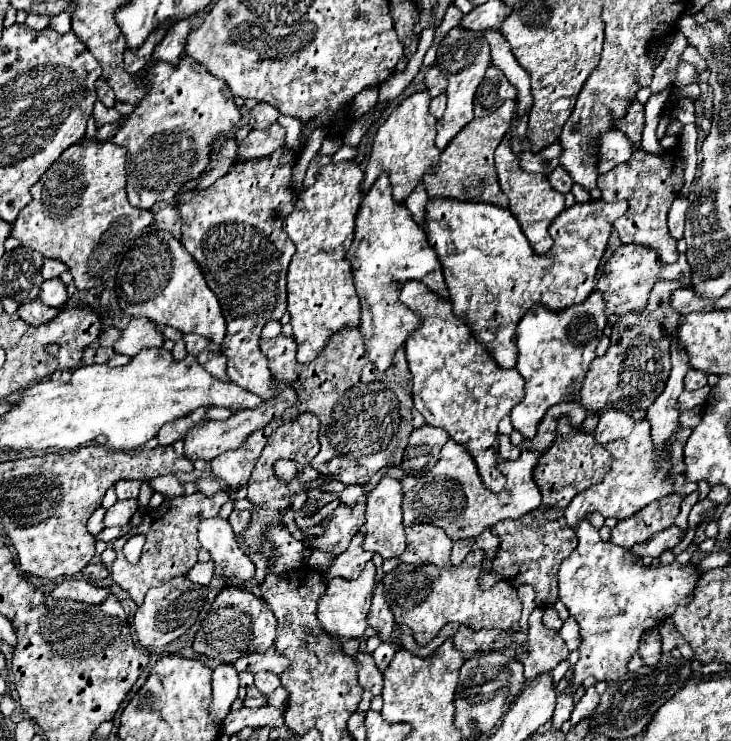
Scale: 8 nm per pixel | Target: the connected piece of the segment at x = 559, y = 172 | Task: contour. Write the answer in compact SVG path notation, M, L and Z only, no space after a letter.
M556 167L556 169L548 175L548 181L550 181L552 187L554 187L556 191L560 191L562 195L570 193L570 191L572 191L572 185L574 185L574 181L570 179L570 175L566 175L566 169L564 169L564 167Z

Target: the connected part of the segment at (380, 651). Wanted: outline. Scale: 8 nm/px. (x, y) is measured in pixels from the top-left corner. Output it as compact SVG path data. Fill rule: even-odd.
M388 641L382 643L382 645L372 653L372 657L374 657L374 661L378 663L380 671L386 671L386 669L388 669L394 653L396 653L396 645L392 645L392 643L388 643Z

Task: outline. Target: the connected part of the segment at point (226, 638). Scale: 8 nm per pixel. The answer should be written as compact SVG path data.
M226 587L226 589L218 591L214 603L210 605L206 619L202 621L200 629L196 631L192 647L198 655L214 659L216 663L234 663L234 659L240 659L242 655L264 653L268 647L272 647L274 639L276 639L276 617L272 613L272 609L268 607L268 603L264 599L258 599L254 593L240 591L238 587Z

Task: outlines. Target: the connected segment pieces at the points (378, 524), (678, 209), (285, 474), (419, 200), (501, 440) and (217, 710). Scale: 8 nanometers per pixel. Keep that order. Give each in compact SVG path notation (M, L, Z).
M382 477L376 489L368 495L368 505L366 505L366 539L364 539L364 549L370 553L380 553L384 559L396 559L404 553L406 549L406 535L404 535L404 525L402 525L402 485L398 479L392 477Z
M678 197L674 203L672 203L672 209L668 213L668 225L670 225L670 233L674 239L682 239L682 233L684 233L686 222L686 211L690 203L686 197Z
M278 461L276 473L278 473L280 479L290 479L296 473L296 463L292 463L292 461Z
M420 183L420 185L414 189L414 193L406 199L406 203L404 203L404 205L410 209L410 213L412 213L412 217L414 217L414 221L416 221L418 225L422 225L424 219L426 219L426 203L428 203L428 195L426 195L424 185Z
M500 435L498 437L498 457L504 459L504 461L506 459L512 461L512 459L518 459L520 457L520 449L510 443L510 437L508 435Z
M220 665L214 669L212 677L214 691L210 703L210 721L214 725L220 725L224 717L230 713L230 705L238 697L238 673L228 665Z

